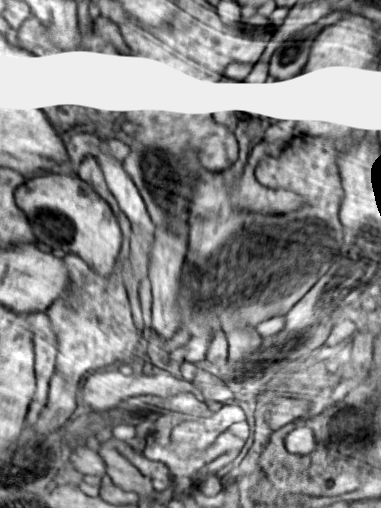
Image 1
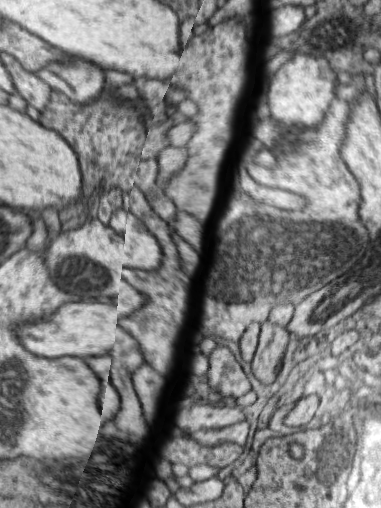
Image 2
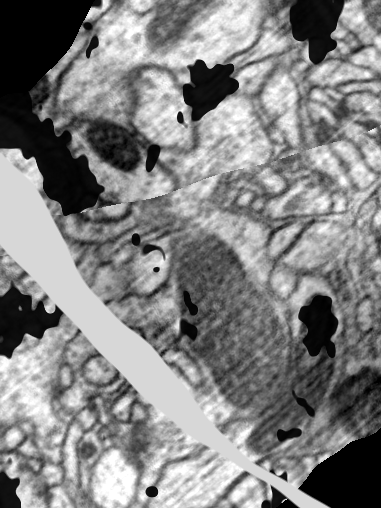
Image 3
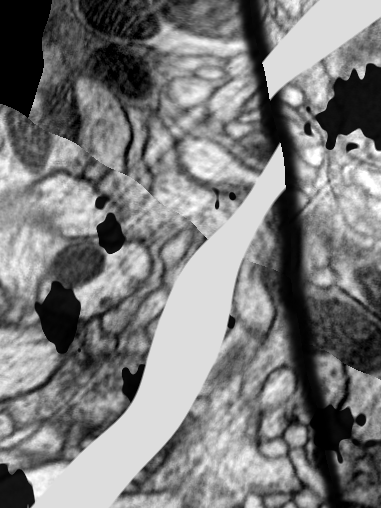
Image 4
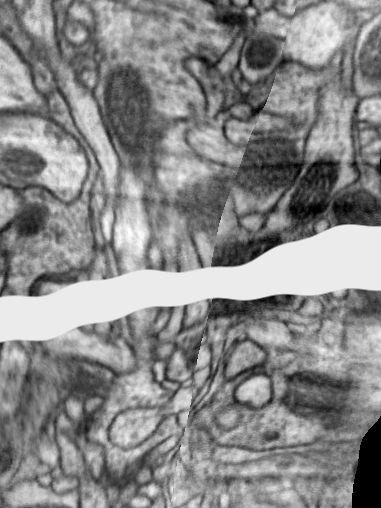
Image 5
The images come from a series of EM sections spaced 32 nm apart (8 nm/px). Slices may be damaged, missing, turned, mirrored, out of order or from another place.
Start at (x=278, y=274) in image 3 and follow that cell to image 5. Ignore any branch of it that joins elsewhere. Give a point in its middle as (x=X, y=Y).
(x=254, y=221)

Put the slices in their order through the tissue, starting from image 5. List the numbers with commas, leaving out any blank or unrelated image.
5, 1, 4, 2, 3

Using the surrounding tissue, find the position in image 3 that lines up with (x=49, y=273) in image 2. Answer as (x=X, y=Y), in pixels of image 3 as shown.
(x=93, y=122)

